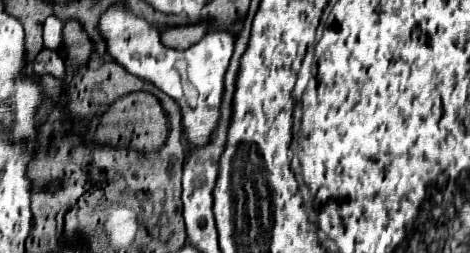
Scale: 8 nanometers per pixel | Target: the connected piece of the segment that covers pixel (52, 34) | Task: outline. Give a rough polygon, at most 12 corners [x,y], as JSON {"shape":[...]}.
{"shape":[[54,16],[44,22],[44,48],[64,58],[63,24]]}

